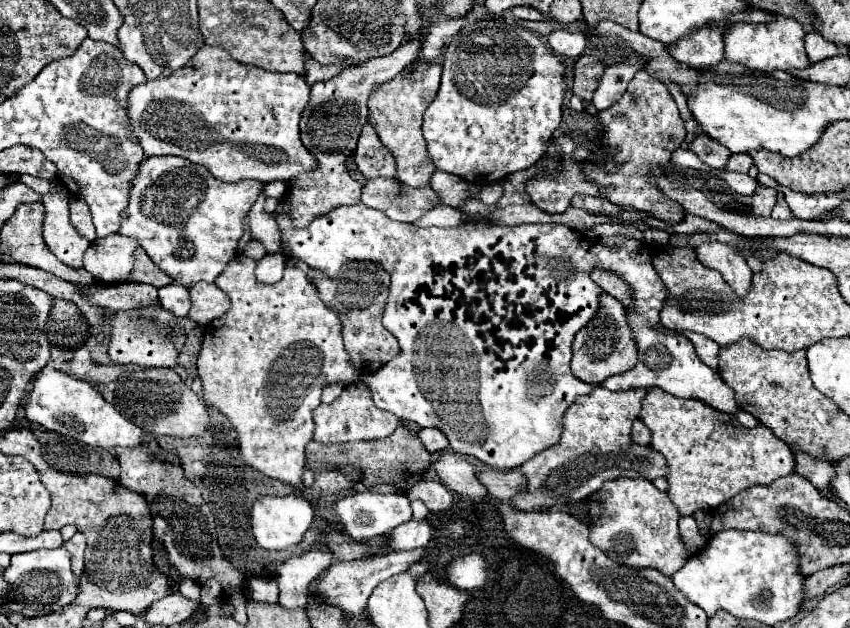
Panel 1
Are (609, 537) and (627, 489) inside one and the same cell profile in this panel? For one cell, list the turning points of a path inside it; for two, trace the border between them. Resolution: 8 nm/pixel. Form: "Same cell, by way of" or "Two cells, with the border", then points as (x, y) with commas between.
Same cell, by way of (630, 503)

